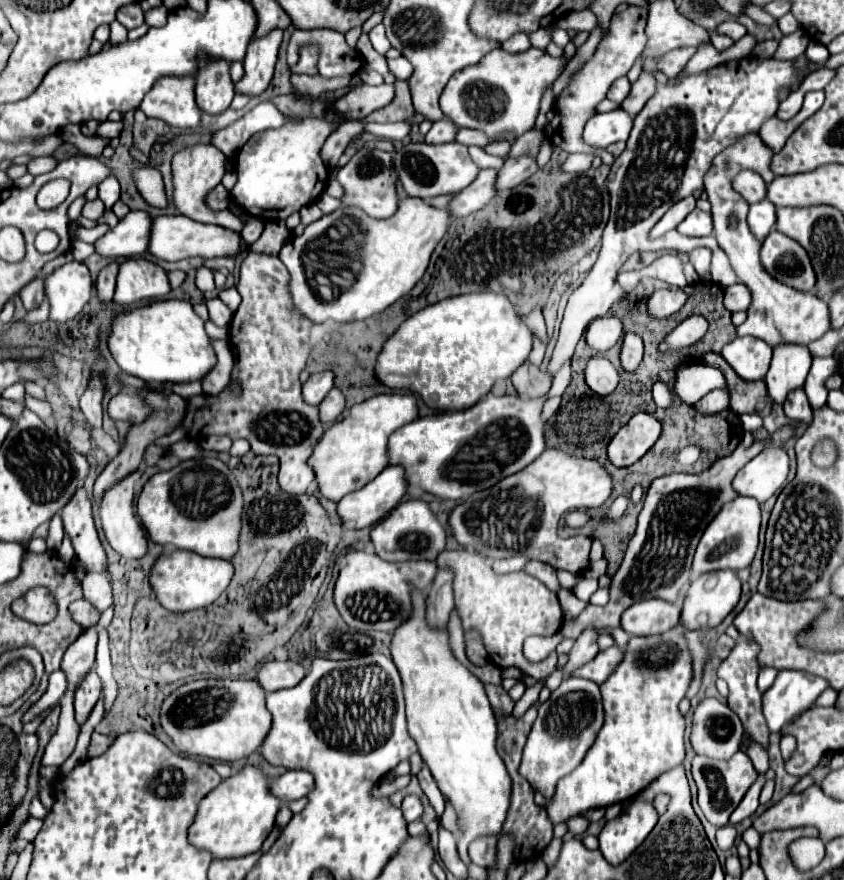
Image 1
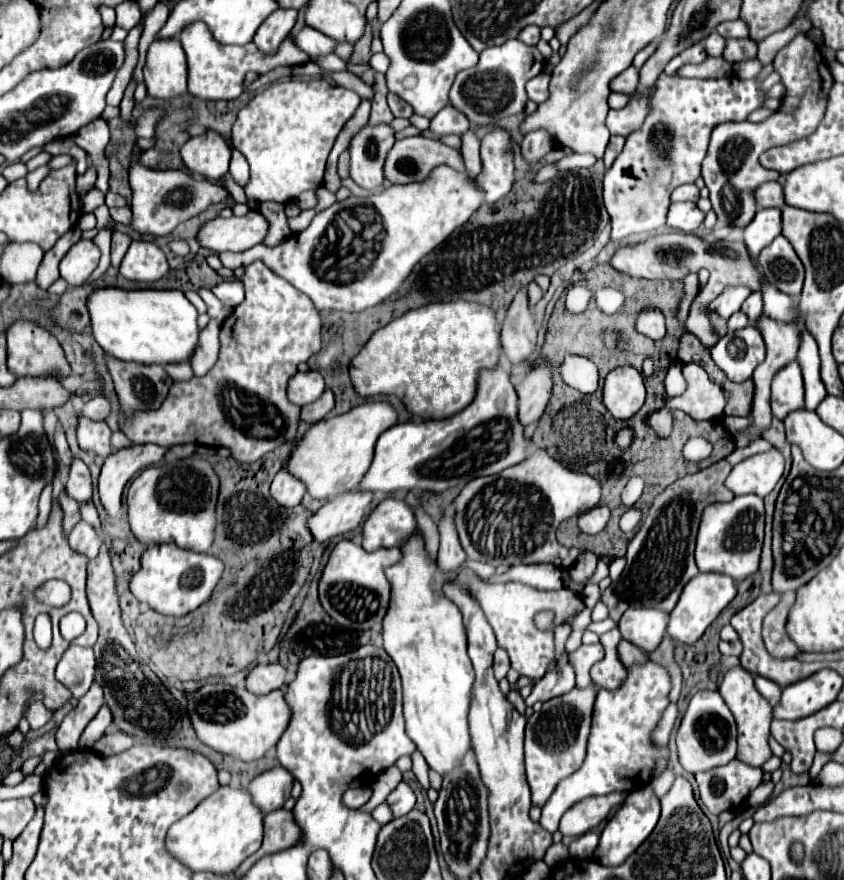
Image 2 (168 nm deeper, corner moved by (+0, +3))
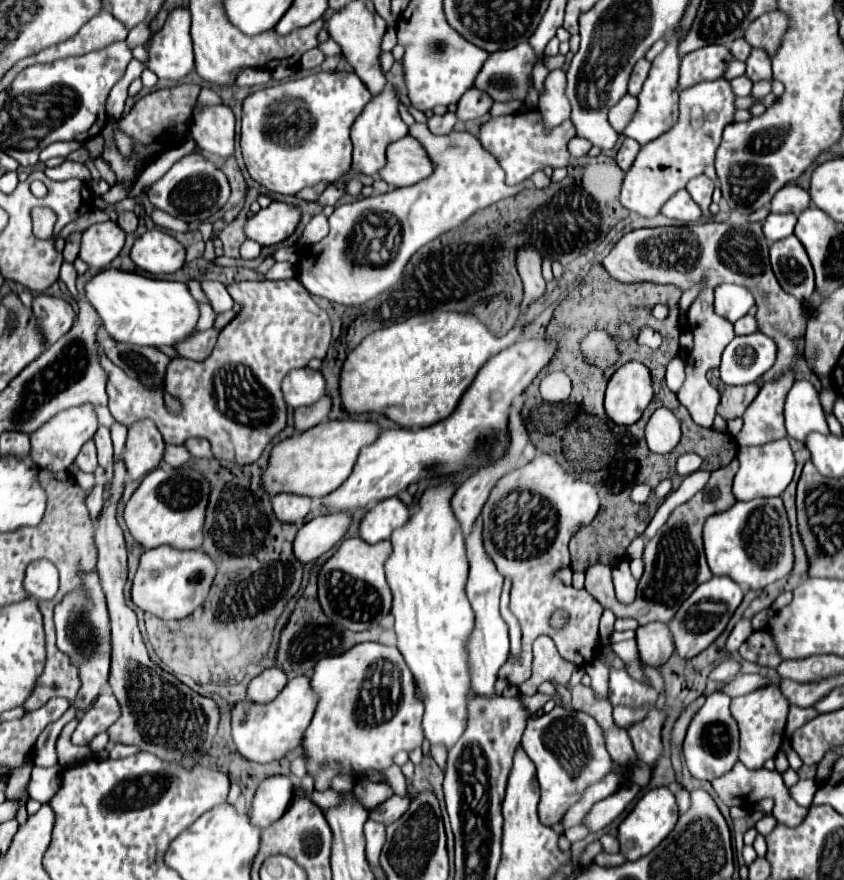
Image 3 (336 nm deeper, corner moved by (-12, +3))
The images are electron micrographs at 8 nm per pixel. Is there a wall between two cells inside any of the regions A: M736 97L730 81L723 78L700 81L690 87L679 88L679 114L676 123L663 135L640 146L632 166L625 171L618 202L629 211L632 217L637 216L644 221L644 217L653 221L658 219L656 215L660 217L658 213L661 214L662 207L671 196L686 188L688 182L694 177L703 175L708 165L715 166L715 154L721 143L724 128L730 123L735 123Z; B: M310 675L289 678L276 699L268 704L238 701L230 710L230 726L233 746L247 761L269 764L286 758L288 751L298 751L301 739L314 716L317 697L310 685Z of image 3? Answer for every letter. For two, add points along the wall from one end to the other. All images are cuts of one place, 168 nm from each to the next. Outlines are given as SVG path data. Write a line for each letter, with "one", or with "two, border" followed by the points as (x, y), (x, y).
A: one
B: one

